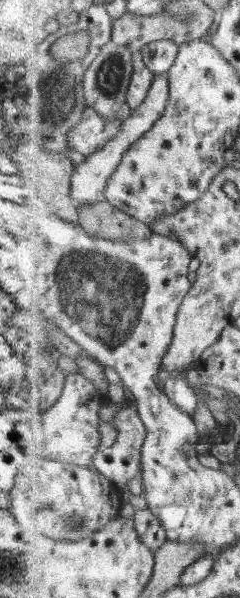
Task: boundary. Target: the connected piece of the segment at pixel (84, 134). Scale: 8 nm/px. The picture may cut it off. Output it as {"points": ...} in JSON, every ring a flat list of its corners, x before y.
{"points":[[87,105,80,123,75,124,68,133,68,149,89,157,121,132,123,123,123,120,117,118,109,119]]}

